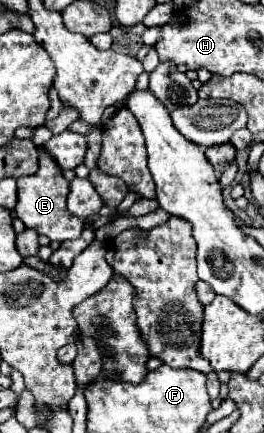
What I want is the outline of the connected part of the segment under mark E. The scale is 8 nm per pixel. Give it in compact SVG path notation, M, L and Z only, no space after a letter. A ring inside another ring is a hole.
M40 150L40 168L32 176L22 176L18 178L18 202L16 202L16 216L26 224L26 228L36 230L38 234L54 240L54 242L64 242L64 240L76 240L82 230L86 228L82 218L72 216L66 210L66 196L68 196L68 180L62 176L62 170L54 166L54 160L50 154Z

